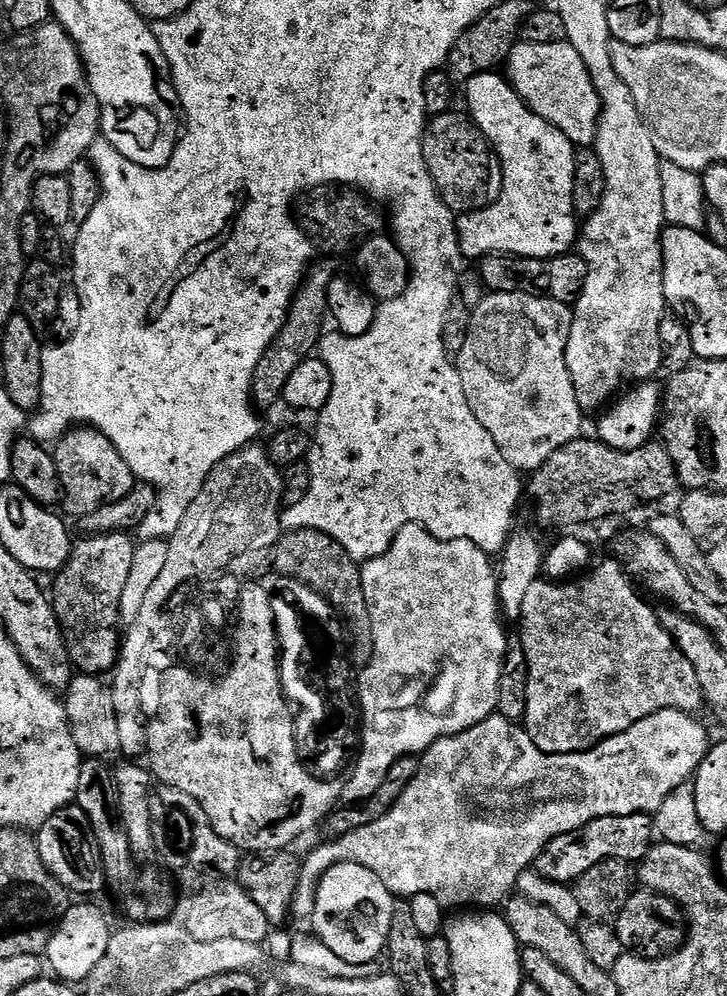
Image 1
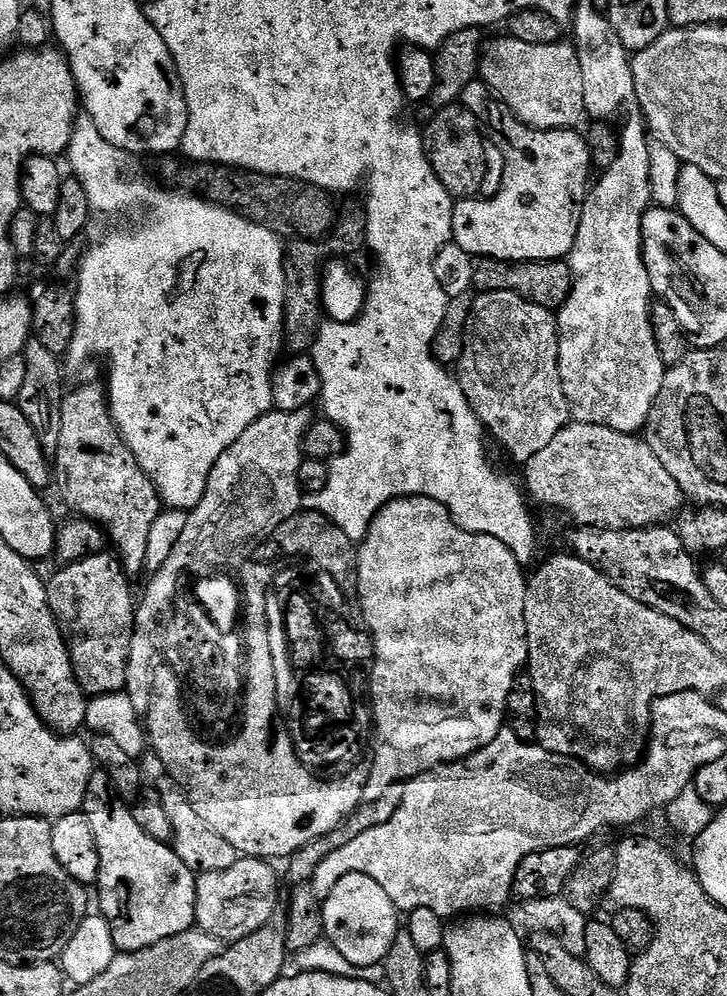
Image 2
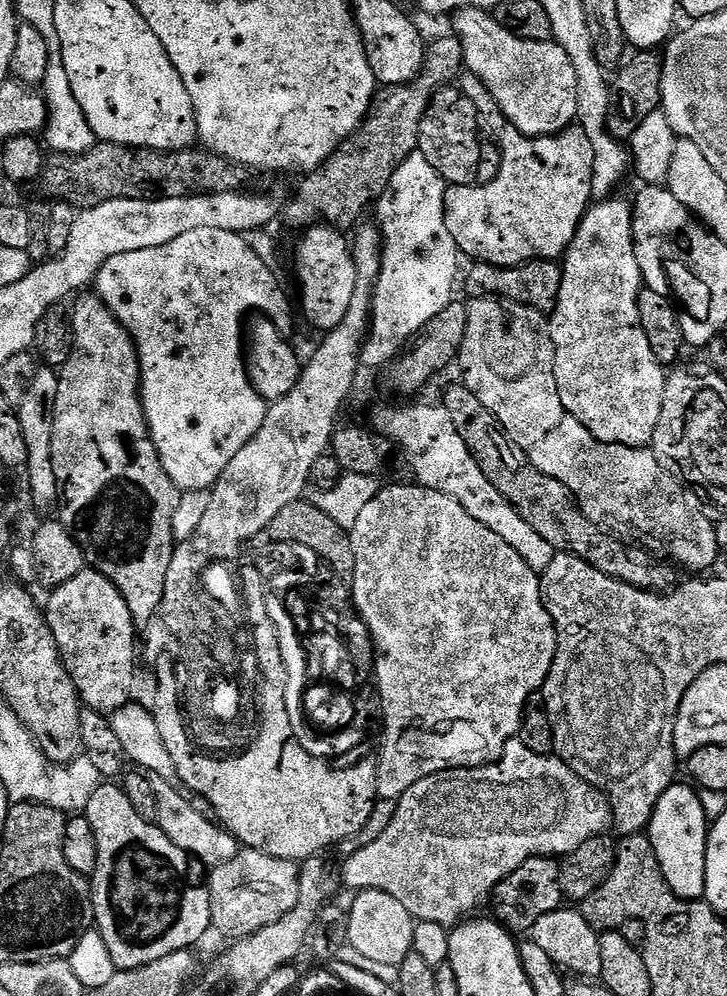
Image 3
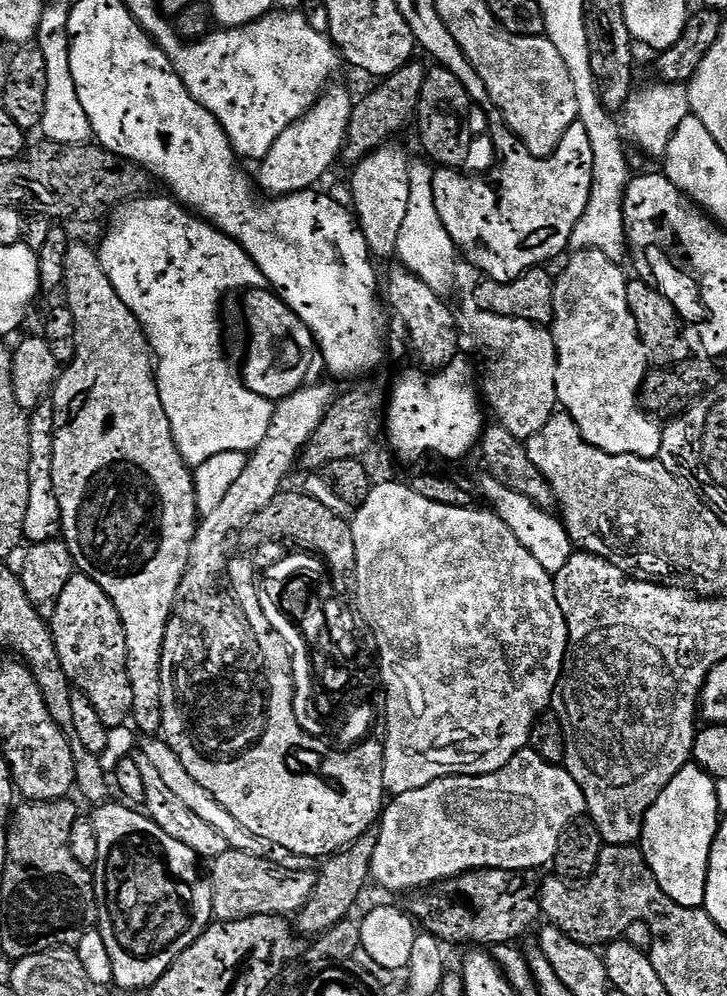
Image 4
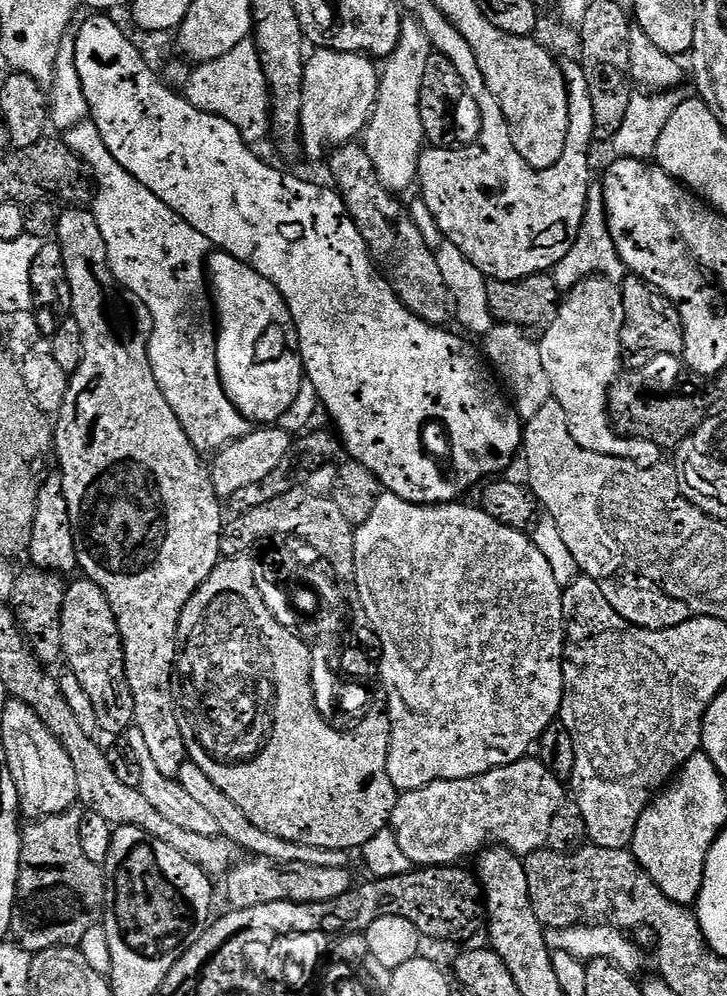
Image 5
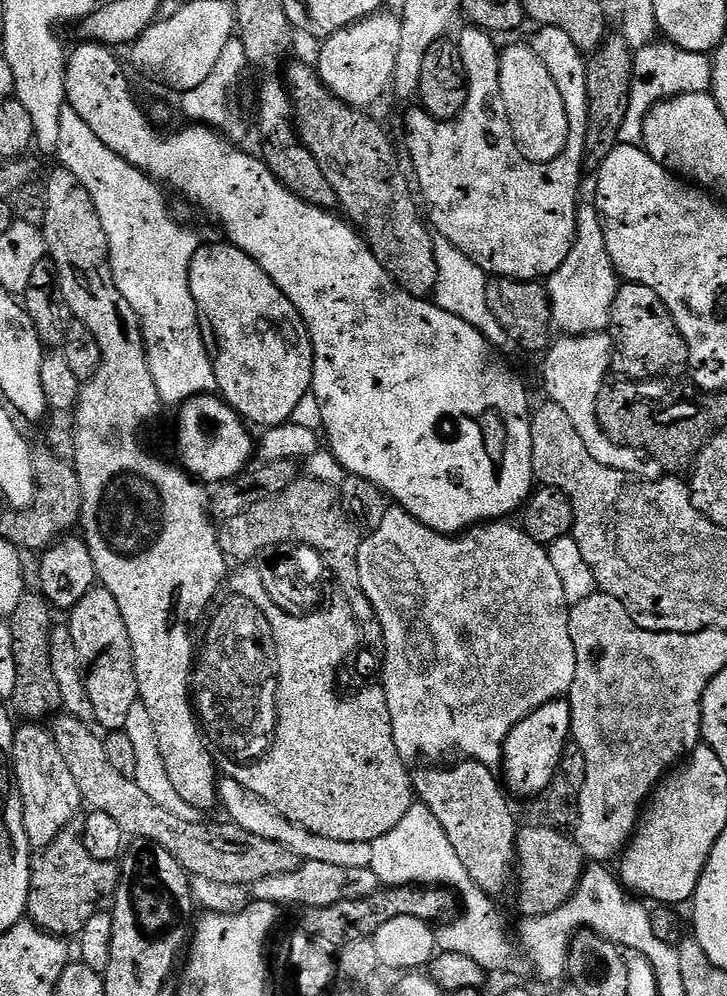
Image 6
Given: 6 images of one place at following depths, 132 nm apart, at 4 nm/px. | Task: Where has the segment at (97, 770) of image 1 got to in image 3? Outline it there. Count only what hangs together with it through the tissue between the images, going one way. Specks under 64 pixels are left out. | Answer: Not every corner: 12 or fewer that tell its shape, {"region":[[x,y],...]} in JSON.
{"region":[[116,782],[98,838],[94,928],[116,969],[212,928],[204,865]]}

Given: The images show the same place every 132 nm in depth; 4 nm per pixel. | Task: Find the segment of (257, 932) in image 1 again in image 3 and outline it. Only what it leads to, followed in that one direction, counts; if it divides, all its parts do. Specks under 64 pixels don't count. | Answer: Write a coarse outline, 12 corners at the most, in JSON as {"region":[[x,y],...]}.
{"region":[[240,851],[207,877],[212,928],[235,942],[286,918],[297,861]]}

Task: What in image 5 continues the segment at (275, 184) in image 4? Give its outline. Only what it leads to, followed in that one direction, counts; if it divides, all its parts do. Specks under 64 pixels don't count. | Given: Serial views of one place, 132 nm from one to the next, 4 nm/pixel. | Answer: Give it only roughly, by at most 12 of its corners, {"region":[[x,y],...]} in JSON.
{"region":[[358,52],[304,62],[302,152],[323,161],[372,118],[380,78]]}

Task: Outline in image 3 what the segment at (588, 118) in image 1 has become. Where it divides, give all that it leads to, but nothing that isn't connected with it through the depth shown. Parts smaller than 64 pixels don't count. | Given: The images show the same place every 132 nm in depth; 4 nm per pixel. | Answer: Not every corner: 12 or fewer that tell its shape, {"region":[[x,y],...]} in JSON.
{"region":[[451,17],[464,68],[533,138],[573,127],[570,54],[498,26]]}

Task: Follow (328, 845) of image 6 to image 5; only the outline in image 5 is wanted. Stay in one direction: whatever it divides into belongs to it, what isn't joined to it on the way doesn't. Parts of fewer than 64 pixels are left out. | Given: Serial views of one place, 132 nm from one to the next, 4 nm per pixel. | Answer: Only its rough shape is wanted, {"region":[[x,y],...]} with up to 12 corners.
{"region":[[205,772],[178,779],[241,853],[306,866],[349,867],[347,852],[302,846],[258,830]]}

